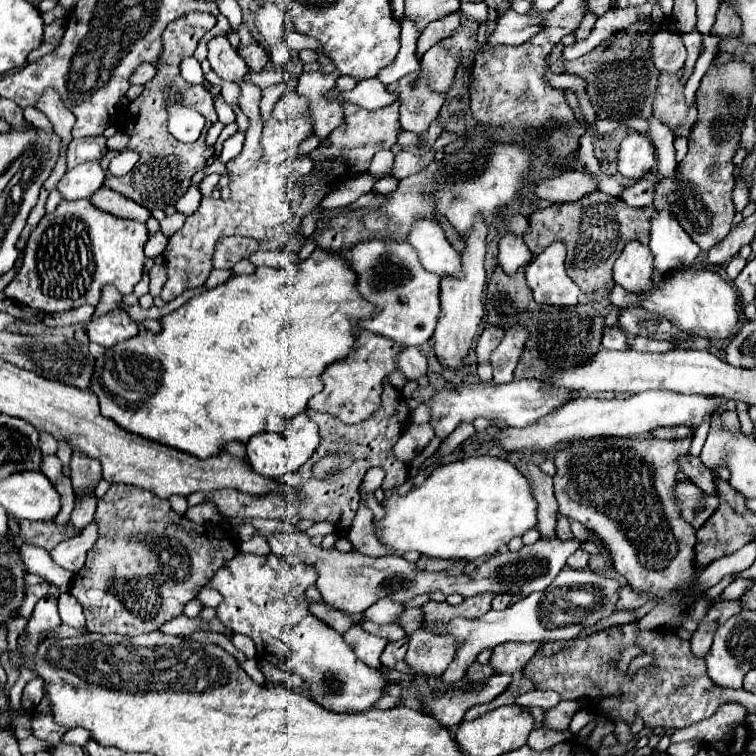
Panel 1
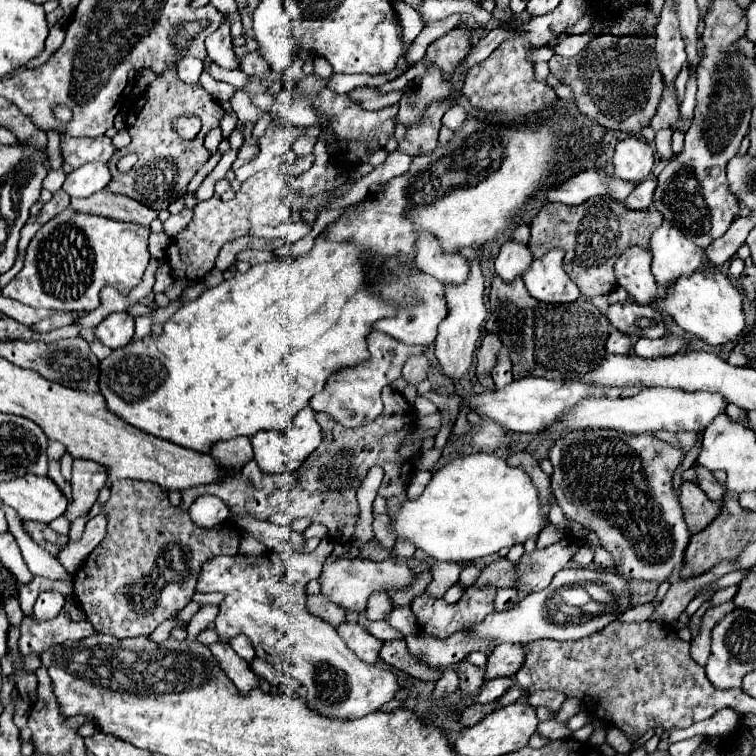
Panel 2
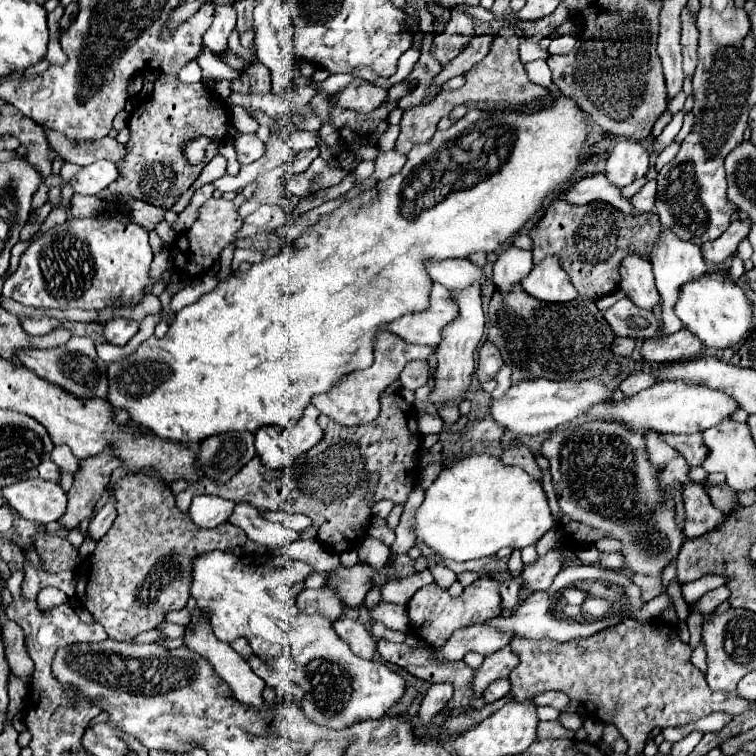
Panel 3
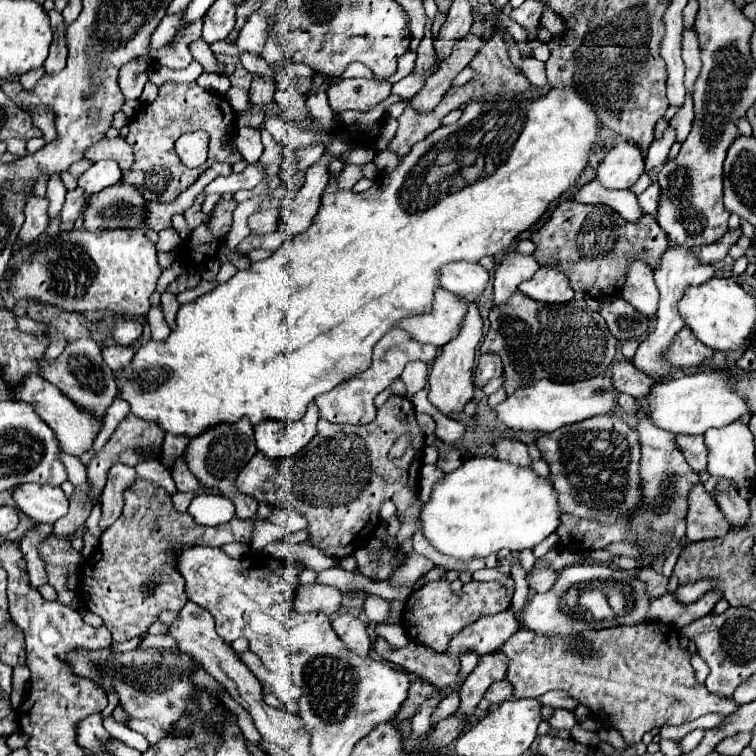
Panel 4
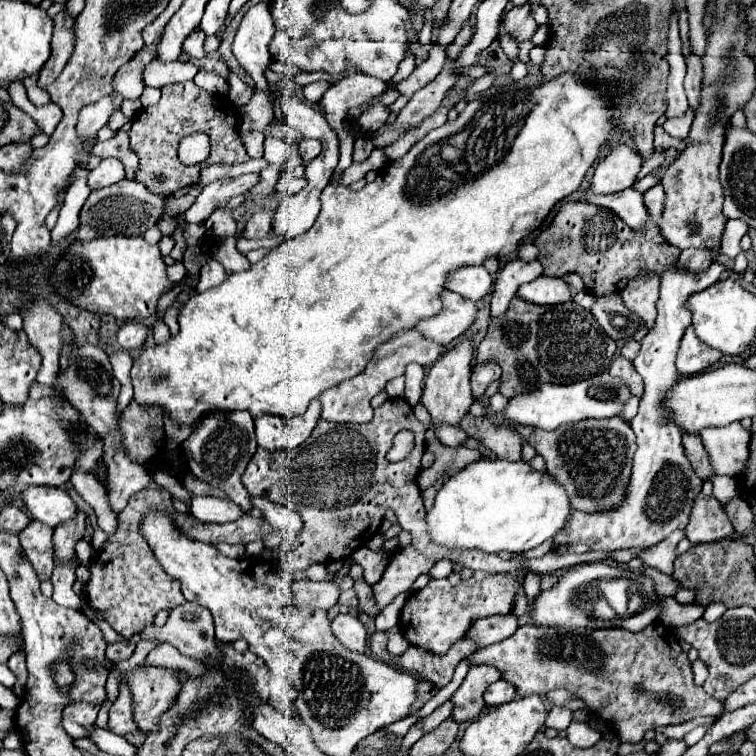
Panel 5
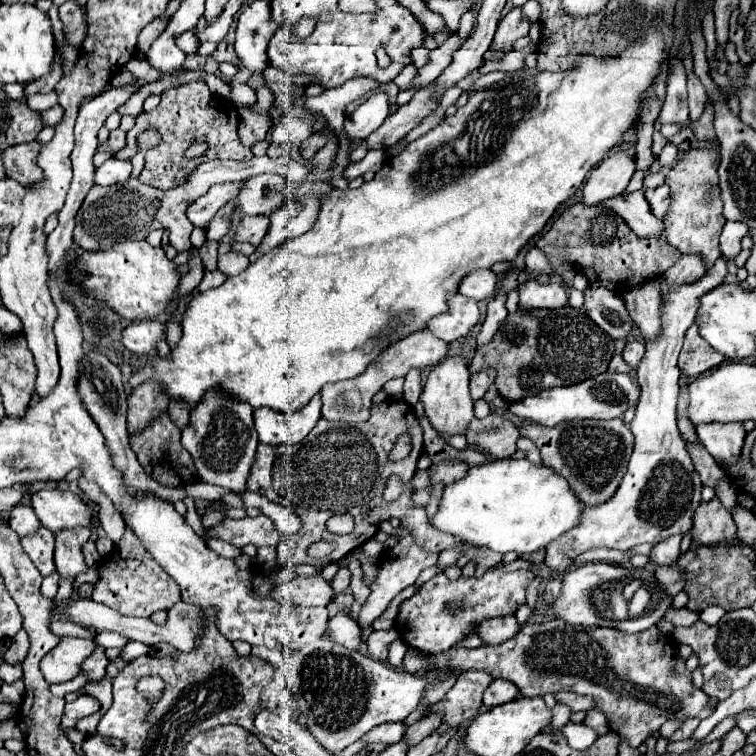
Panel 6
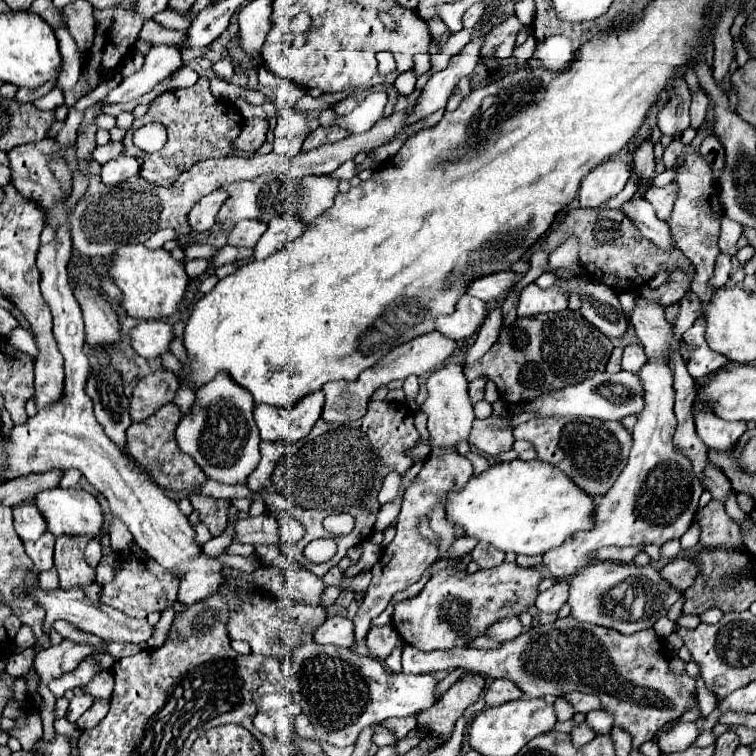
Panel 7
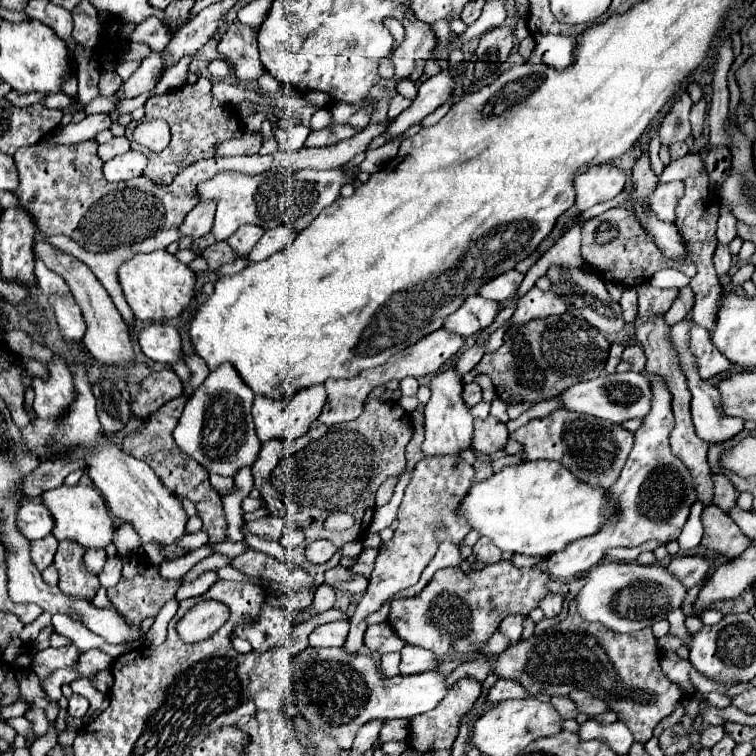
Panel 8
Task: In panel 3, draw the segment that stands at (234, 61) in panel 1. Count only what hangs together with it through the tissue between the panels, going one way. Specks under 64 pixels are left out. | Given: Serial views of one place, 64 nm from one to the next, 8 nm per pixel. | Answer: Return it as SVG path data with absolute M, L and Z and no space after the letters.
M220 4L214 8L214 18L210 28L204 34L204 44L214 52L214 54L224 54L226 52L226 40L230 32L236 26L236 10L232 4Z

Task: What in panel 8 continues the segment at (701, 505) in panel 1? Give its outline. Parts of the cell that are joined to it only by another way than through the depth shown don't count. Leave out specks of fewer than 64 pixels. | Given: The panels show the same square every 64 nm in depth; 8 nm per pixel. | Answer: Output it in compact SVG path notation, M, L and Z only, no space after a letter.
M712 504L702 512L702 524L704 536L700 544L708 552L724 558L734 558L748 548L748 538L726 512L718 510L718 506Z

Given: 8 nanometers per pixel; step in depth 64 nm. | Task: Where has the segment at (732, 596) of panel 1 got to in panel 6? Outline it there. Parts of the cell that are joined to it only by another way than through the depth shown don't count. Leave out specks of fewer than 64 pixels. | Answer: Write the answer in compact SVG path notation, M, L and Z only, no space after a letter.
M668 608L664 618L670 620L674 626L692 626L694 622L698 622L698 612L692 612L688 608L680 608L680 610Z

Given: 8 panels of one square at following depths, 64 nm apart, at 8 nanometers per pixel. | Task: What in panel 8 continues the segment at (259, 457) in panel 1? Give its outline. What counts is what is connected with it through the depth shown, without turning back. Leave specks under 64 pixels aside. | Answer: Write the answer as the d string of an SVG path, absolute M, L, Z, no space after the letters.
M322 384L302 388L286 400L272 400L266 396L256 396L254 406L252 406L252 418L254 418L260 442L266 442L272 438L284 438L284 440L300 438L302 434L308 432L310 424L320 416L324 402L326 402L326 390Z

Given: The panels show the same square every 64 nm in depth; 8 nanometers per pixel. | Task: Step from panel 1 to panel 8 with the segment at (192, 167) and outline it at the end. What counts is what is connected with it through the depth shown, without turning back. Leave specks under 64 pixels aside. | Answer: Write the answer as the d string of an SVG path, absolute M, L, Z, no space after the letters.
M200 78L194 84L184 84L180 88L176 88L174 92L166 92L166 94L158 94L158 96L150 96L146 102L146 116L144 120L152 120L152 118L162 118L168 122L170 132L172 132L172 140L170 144L162 150L162 152L152 152L148 148L142 148L134 138L132 132L136 128L138 122L130 122L126 126L126 138L130 140L134 150L140 150L148 156L148 166L144 170L144 176L148 176L150 180L158 182L158 184L170 184L174 180L174 176L188 168L190 164L202 160L202 158L212 158L216 144L230 140L230 138L240 138L242 136L242 124L238 118L236 108L234 106L226 106L220 104L212 98L210 94L210 80L208 78Z

